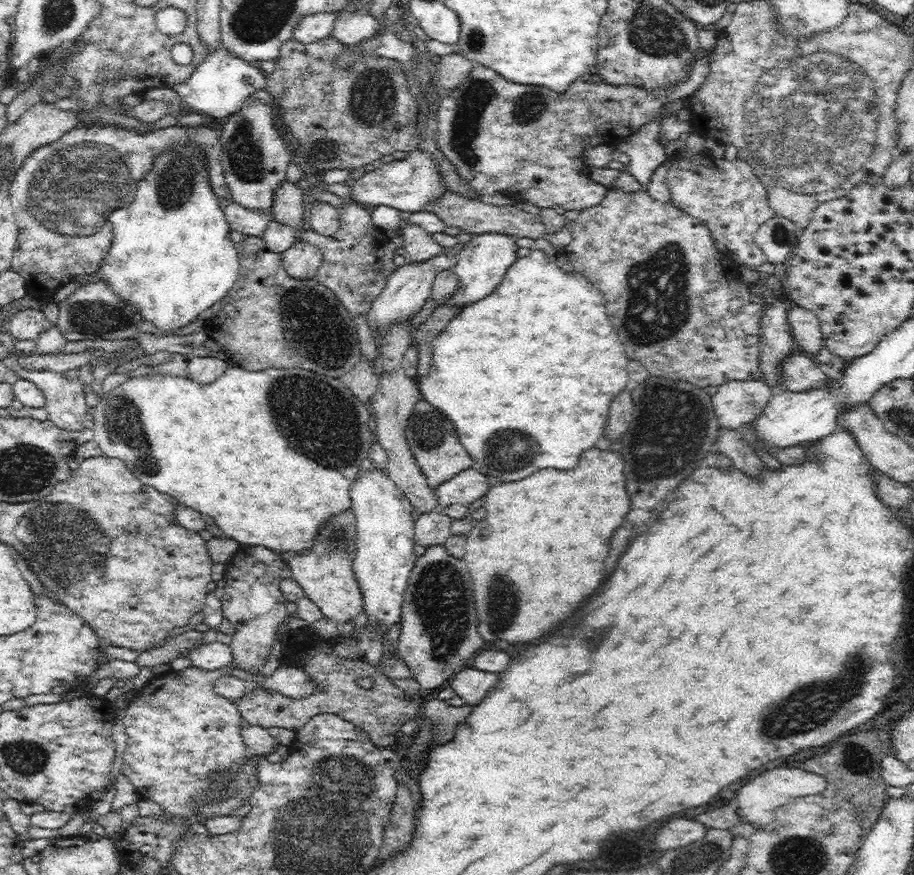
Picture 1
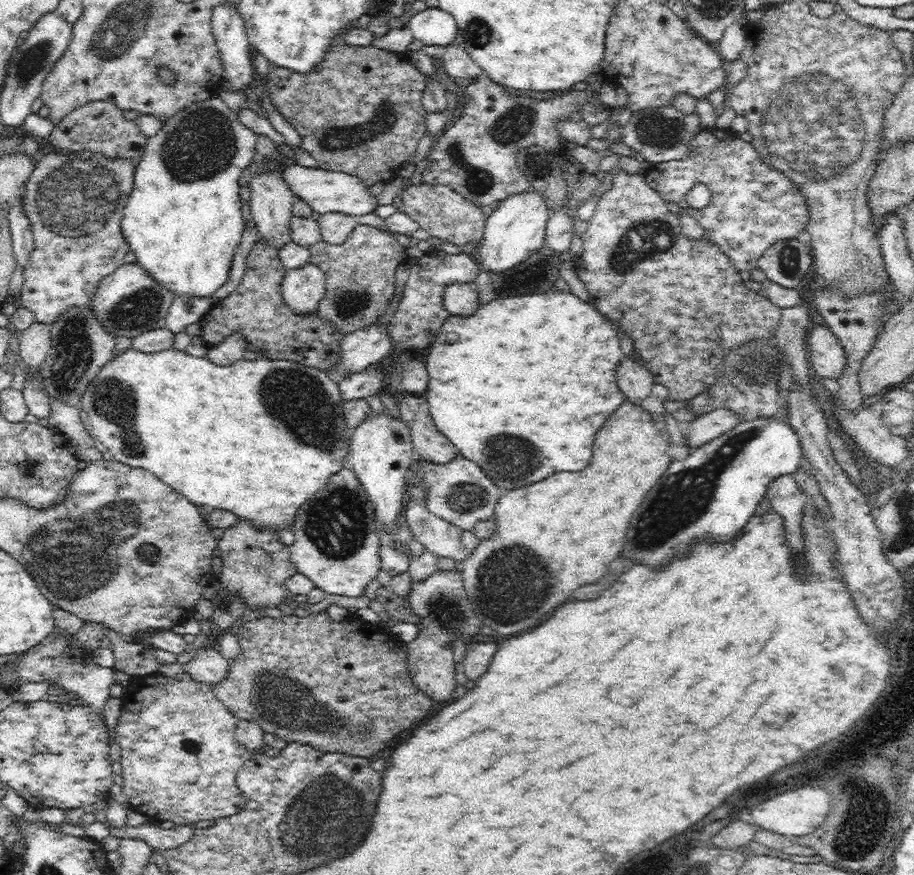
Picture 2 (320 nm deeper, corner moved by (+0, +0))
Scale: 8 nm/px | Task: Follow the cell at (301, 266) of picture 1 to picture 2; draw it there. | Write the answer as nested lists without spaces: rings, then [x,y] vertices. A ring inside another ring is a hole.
[[[308,262],[300,268],[283,270],[281,295],[294,314],[314,314],[324,298],[325,285],[323,270]]]

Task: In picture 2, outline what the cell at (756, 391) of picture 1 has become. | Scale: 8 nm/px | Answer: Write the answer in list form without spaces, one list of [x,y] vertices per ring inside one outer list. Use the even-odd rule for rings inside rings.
[[[716,408],[706,415],[696,417],[693,422],[684,427],[687,444],[691,448],[704,446],[713,438],[718,438],[721,434],[738,426],[739,421],[738,415],[733,410]]]

